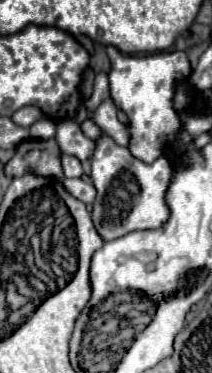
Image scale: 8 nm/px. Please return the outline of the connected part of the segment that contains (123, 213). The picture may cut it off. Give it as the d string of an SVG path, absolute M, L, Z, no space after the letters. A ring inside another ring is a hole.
M100 135L96 139L96 149L92 155L92 183L98 191L92 209L92 221L102 235L104 241L118 239L130 231L142 229L158 229L168 221L168 207L164 201L164 193L170 185L170 177L174 173L172 161L162 155L152 165L136 159L126 147L114 143L112 137Z

